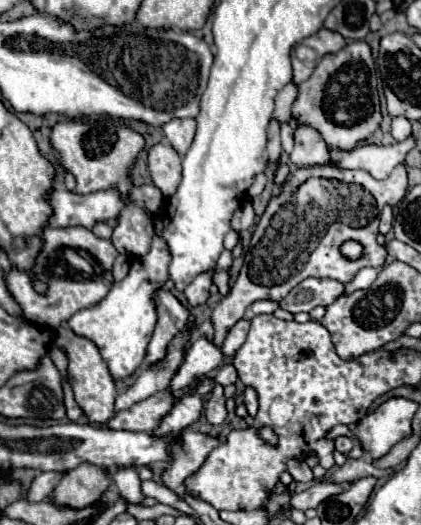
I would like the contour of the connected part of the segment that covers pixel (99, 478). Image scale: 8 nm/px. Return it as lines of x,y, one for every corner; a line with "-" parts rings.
79,464
63,474
61,482
51,492
57,506
83,508
95,504
109,486
109,474
93,464

